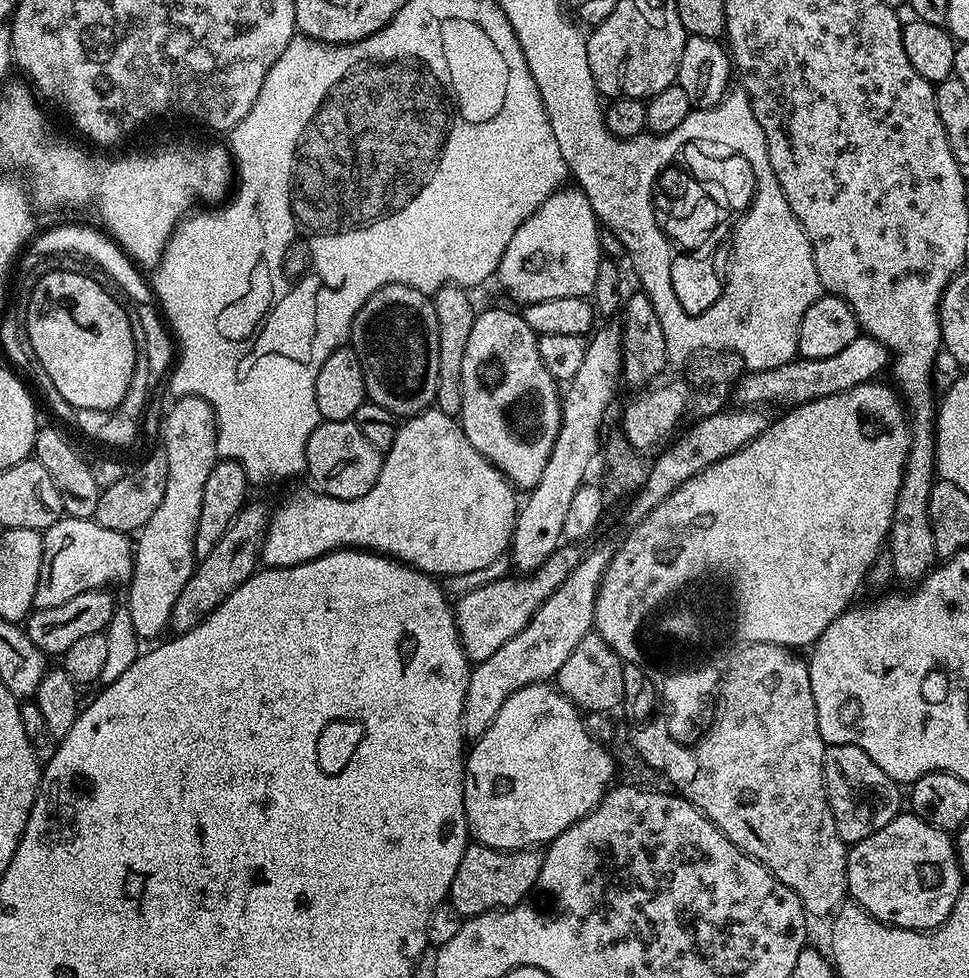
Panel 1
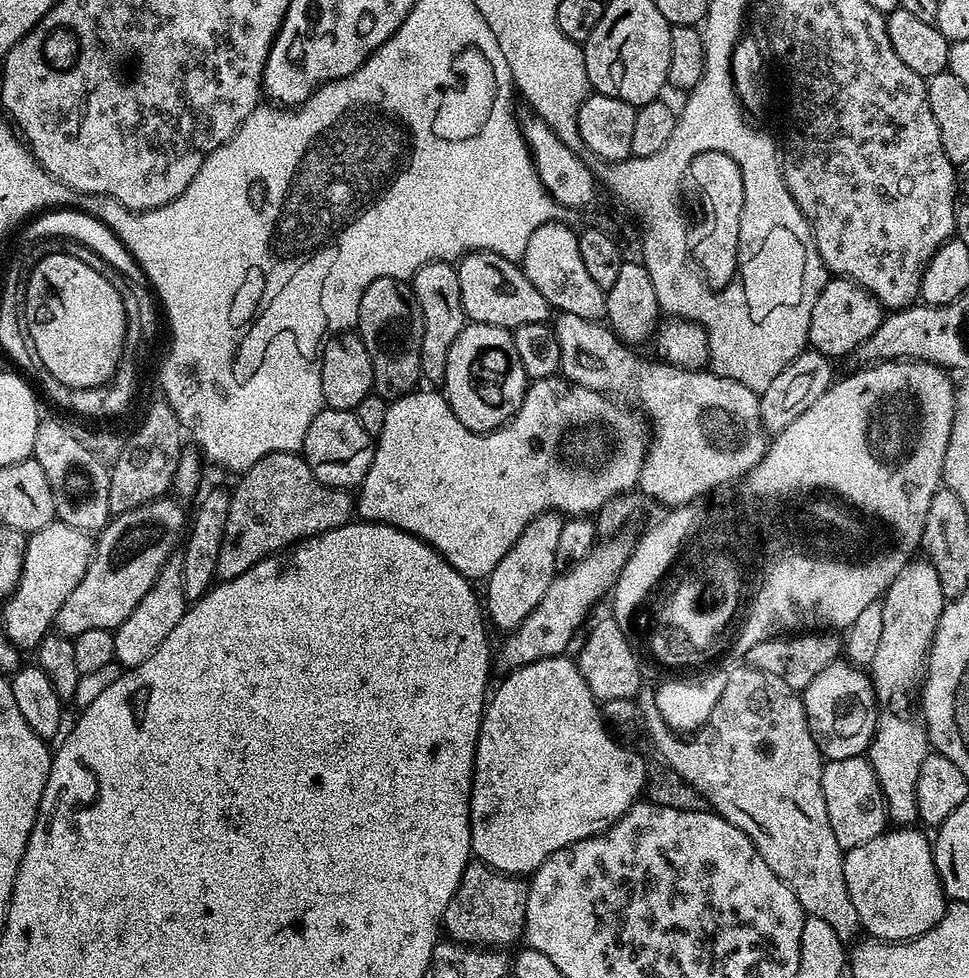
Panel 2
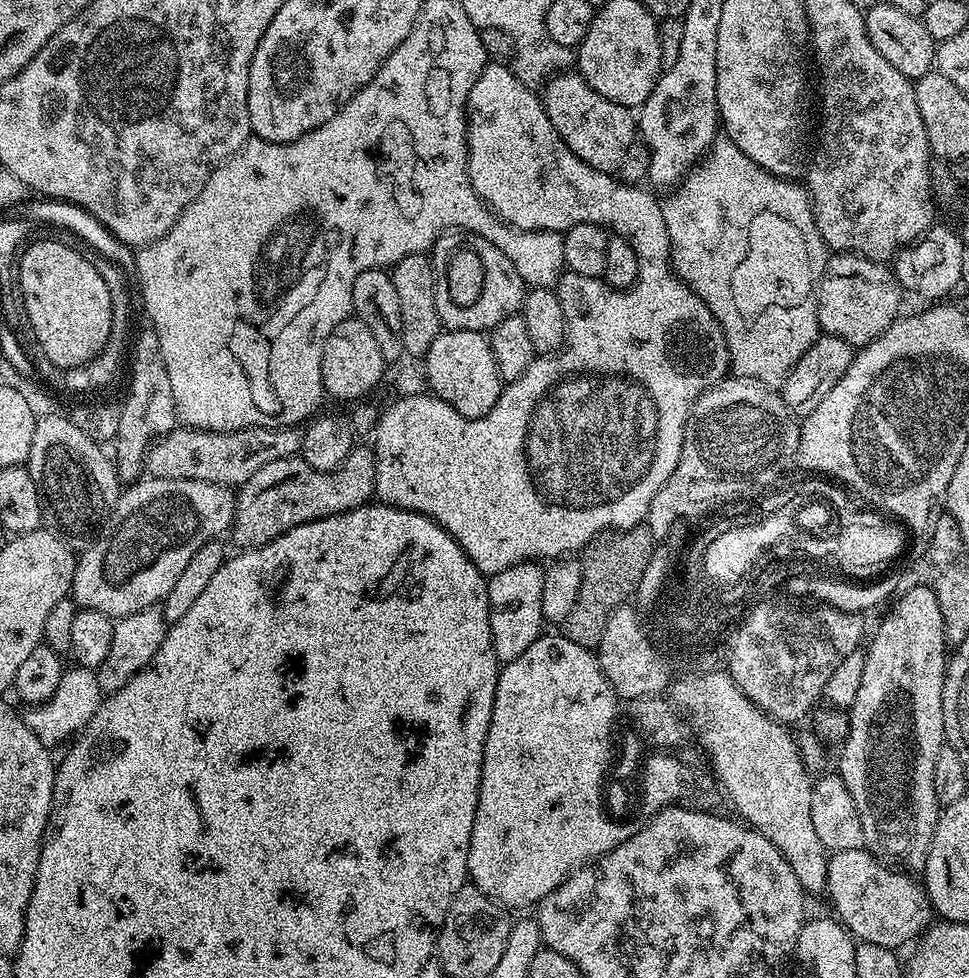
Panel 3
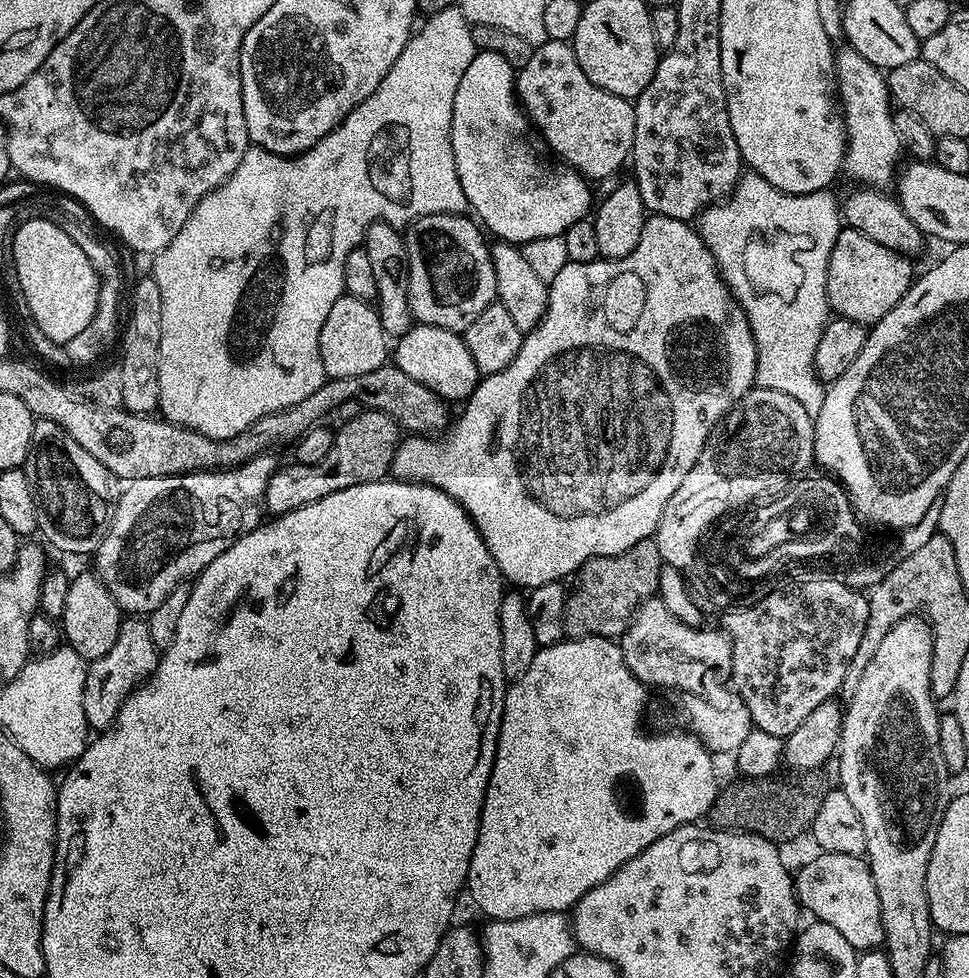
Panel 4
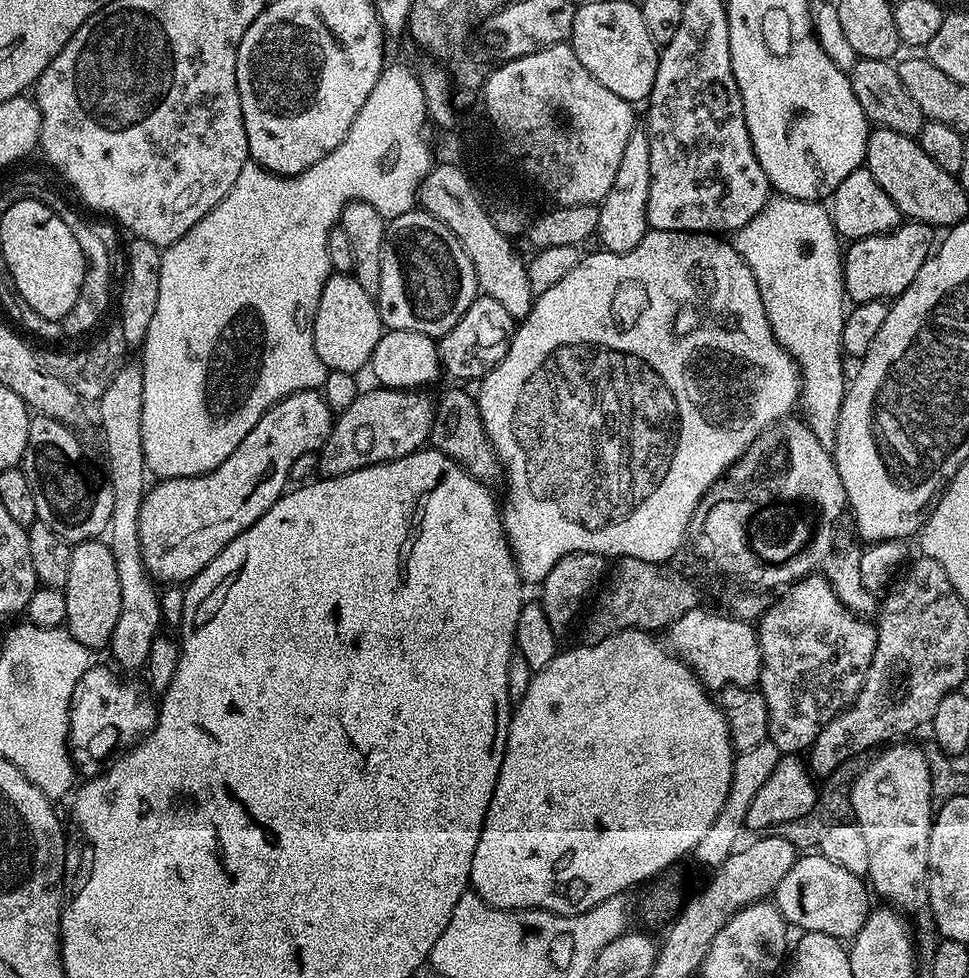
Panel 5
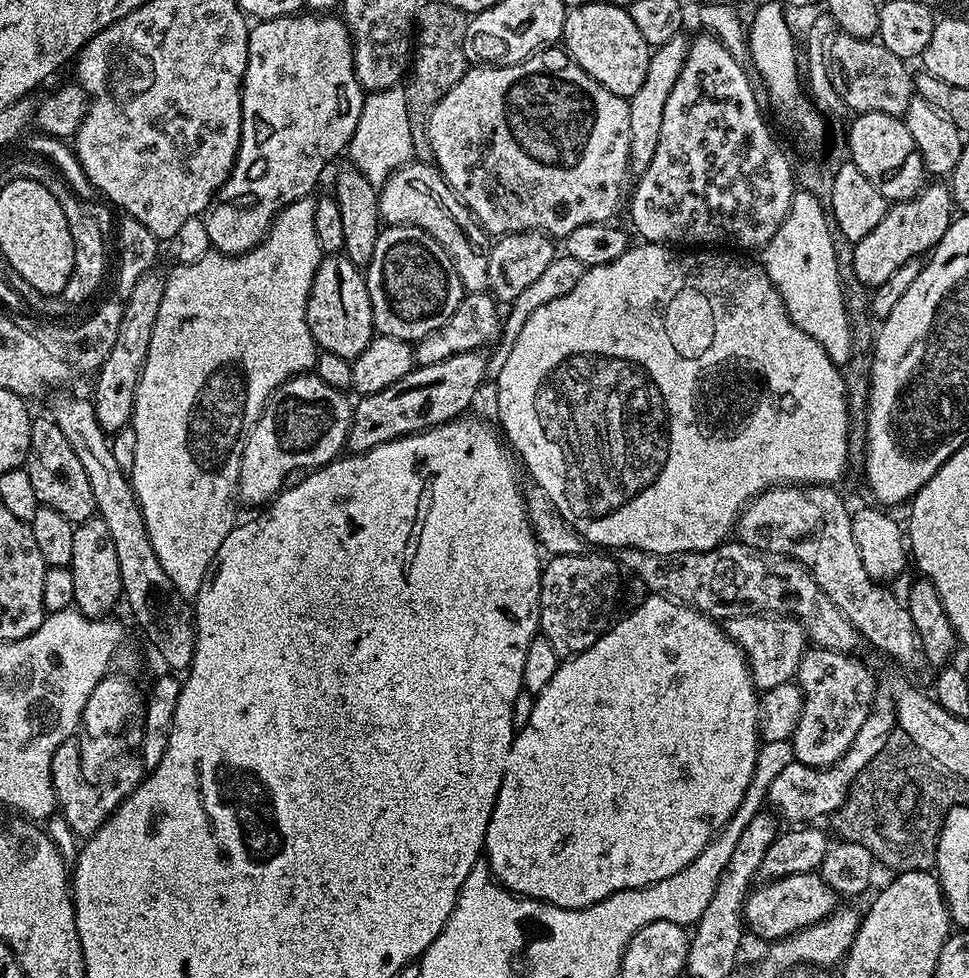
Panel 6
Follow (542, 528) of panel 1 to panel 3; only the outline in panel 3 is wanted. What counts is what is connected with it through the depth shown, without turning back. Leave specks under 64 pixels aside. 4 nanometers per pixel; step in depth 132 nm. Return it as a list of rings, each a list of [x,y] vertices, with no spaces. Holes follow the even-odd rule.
[[[539,563],[515,564],[510,570],[502,570],[488,580],[490,602],[490,634],[494,642],[494,654],[501,665],[514,662],[545,631],[542,614],[542,578],[544,568]]]

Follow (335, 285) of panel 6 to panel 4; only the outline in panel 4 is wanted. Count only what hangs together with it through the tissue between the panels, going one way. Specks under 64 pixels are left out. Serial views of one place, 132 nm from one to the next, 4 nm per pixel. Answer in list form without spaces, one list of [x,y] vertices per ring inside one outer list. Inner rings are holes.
[[[343,295],[334,302],[326,322],[322,322],[320,331],[320,353],[325,377],[354,378],[370,370],[378,370],[390,356],[390,338],[382,330],[380,315],[367,300],[359,300],[350,295]]]

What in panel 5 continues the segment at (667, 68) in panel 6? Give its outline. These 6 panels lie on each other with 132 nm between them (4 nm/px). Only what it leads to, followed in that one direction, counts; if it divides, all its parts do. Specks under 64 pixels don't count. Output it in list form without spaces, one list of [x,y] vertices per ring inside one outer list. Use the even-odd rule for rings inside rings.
[[[637,126],[633,128],[632,133],[630,134],[629,141],[626,142],[626,150],[622,153],[622,162],[618,162],[618,174],[614,174],[614,186],[610,186],[610,190],[606,194],[606,198],[601,200],[599,207],[600,221],[596,231],[598,233],[598,239],[600,238],[603,251],[606,252],[629,252],[634,250],[642,242],[642,238],[647,232],[650,231],[648,226],[648,215],[646,214],[646,206],[648,205],[648,199],[650,198],[650,138],[648,137],[647,131],[643,127]]]

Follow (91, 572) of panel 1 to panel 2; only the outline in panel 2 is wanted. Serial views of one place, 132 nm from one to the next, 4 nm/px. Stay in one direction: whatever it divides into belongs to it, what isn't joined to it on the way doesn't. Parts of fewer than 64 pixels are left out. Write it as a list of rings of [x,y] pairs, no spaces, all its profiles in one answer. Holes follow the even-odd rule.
[[[53,522],[27,537],[22,574],[11,596],[3,601],[4,624],[2,630],[21,650],[39,648],[44,637],[53,627],[62,602],[82,582],[88,569],[88,557],[92,555],[94,540],[91,535],[74,526]]]

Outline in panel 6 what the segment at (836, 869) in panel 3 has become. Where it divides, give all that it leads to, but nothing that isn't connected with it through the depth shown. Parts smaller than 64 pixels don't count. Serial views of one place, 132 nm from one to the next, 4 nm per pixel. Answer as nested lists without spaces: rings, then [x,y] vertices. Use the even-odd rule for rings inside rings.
[[[816,872],[794,874],[781,880],[768,880],[760,889],[749,891],[744,901],[744,923],[747,931],[761,936],[764,942],[775,942],[811,924],[822,922],[838,907],[836,891]]]

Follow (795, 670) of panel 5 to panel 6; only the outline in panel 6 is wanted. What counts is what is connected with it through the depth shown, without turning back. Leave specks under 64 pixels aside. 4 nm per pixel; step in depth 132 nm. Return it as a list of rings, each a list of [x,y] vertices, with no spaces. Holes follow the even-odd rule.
[[[809,647],[794,677],[804,696],[802,714],[792,735],[792,759],[811,768],[828,768],[850,750],[850,742],[862,730],[862,722],[878,695],[872,672],[859,660],[859,655]]]

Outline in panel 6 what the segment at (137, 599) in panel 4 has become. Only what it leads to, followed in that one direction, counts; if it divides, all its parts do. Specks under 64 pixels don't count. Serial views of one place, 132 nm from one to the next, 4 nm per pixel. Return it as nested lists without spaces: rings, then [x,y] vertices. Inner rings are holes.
[[[301,374],[293,376],[285,384],[280,384],[272,391],[272,399],[262,410],[256,420],[256,425],[248,435],[248,441],[242,454],[240,467],[240,482],[238,496],[248,504],[267,505],[284,488],[286,474],[294,467],[304,467],[315,470],[337,459],[345,451],[348,443],[348,431],[352,421],[353,401],[347,400],[345,393],[334,386],[326,386],[322,378],[314,374]]]

